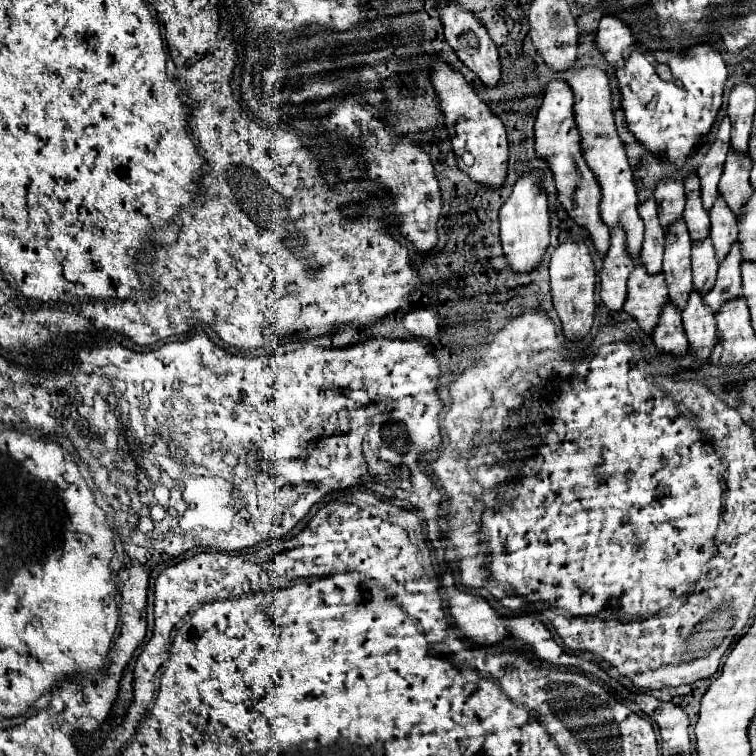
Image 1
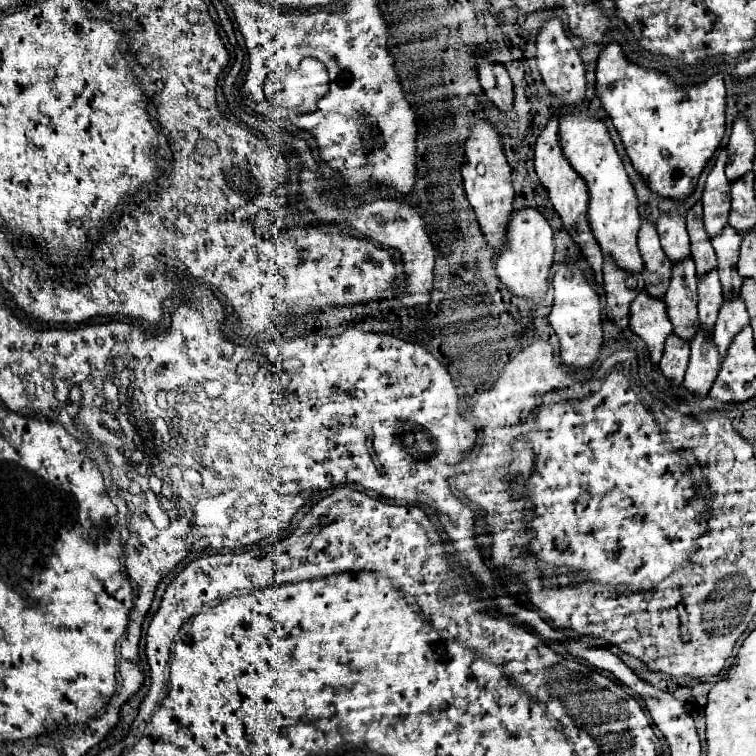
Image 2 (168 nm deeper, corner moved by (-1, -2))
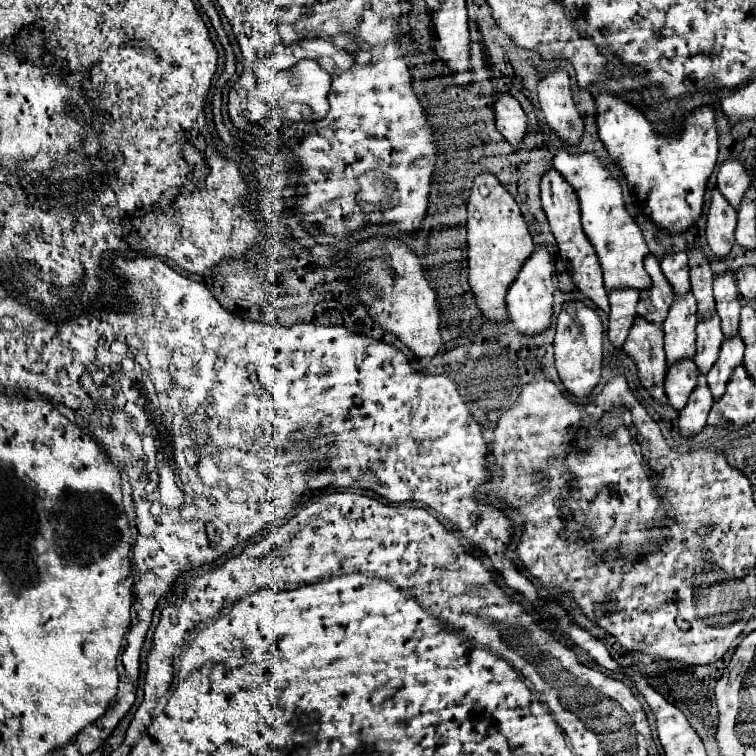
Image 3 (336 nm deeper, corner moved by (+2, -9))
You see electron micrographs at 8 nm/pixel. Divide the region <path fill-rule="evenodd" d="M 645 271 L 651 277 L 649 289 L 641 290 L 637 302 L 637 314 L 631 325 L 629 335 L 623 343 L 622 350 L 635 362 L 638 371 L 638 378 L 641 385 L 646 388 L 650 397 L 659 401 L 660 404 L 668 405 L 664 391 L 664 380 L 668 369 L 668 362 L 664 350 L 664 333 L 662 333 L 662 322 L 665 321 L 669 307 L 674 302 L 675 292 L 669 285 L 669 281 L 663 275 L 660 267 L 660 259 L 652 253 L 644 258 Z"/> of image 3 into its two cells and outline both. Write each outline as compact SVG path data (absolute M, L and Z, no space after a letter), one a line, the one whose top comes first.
M652 253L647 254L644 258L644 268L651 277L651 286L640 291L637 314L649 322L662 325L676 294L663 275L660 259L657 259L657 256Z
M638 315L631 325L622 350L635 362L639 381L650 397L660 404L668 405L664 391L668 362L662 325L649 322Z

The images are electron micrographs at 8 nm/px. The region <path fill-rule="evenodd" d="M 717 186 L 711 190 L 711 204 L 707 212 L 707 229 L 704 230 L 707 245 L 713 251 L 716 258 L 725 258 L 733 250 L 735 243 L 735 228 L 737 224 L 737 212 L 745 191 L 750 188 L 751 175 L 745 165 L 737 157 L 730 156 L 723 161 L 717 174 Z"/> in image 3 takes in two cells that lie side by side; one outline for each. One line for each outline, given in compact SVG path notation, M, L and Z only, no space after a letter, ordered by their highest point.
M730 156L721 164L716 177L718 190L731 203L733 208L738 209L745 191L750 188L750 172L741 160Z
M718 186L711 190L711 204L709 204L706 223L707 229L704 233L709 249L713 251L716 258L725 258L736 245L737 212L718 190Z

